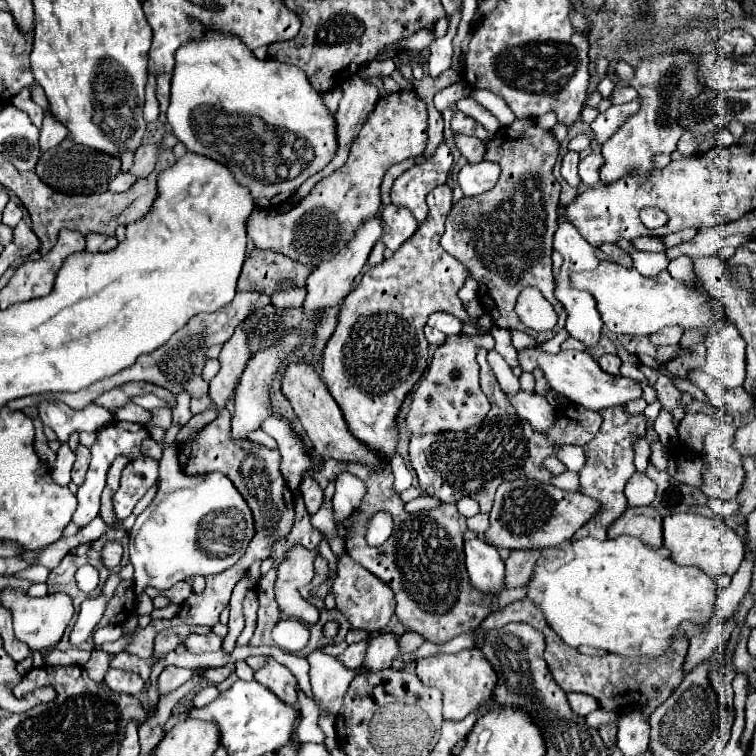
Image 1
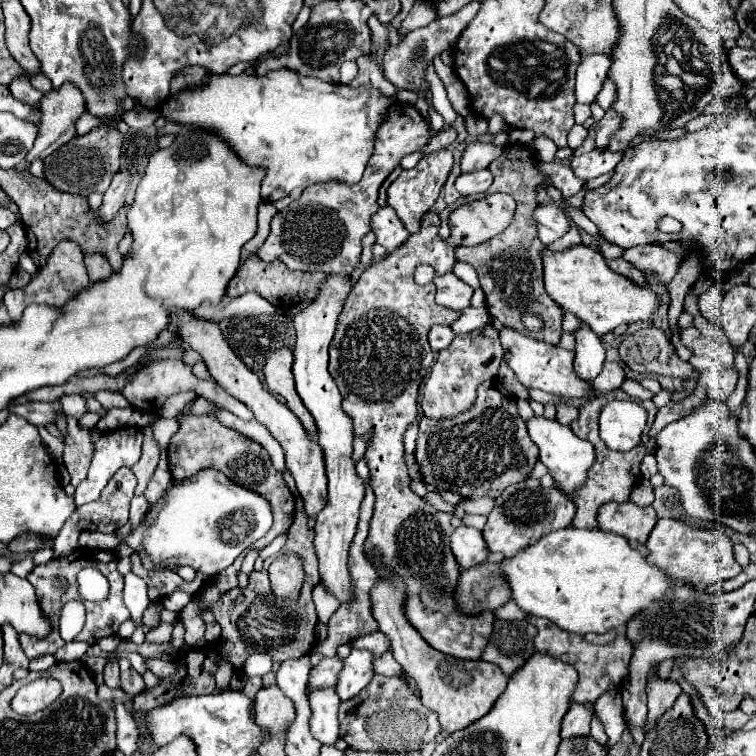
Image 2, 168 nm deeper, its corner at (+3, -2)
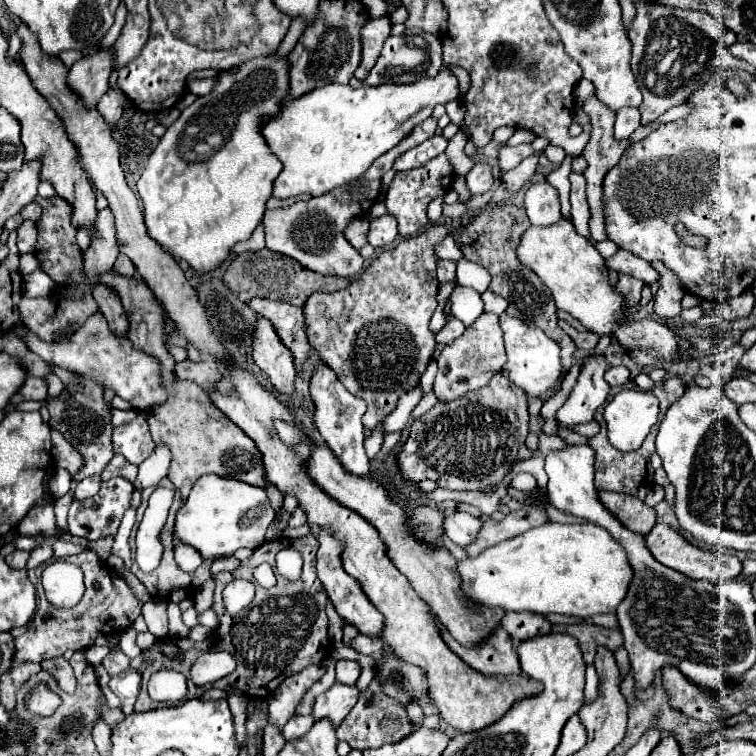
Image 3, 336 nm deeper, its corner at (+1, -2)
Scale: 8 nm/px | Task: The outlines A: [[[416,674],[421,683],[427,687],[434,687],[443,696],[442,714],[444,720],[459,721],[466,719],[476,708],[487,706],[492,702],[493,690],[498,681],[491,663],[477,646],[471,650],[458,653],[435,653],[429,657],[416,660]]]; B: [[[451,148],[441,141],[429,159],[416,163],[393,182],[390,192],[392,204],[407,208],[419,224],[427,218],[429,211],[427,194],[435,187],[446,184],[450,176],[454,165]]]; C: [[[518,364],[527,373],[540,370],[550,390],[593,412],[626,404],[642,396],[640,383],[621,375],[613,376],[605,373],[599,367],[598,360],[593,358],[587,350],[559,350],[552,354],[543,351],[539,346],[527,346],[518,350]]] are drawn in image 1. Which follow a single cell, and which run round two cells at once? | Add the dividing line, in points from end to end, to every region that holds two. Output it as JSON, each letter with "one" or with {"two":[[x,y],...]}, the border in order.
{"A":"one","B":"one","C":"one"}

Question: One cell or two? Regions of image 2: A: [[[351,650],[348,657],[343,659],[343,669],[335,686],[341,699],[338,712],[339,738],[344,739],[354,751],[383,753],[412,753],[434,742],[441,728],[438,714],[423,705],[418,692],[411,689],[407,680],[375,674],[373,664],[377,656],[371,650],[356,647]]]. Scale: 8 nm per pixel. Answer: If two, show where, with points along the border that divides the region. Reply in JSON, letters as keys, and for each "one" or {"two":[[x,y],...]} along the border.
{"A":{"two":[[375,674],[358,693],[341,702]]}}

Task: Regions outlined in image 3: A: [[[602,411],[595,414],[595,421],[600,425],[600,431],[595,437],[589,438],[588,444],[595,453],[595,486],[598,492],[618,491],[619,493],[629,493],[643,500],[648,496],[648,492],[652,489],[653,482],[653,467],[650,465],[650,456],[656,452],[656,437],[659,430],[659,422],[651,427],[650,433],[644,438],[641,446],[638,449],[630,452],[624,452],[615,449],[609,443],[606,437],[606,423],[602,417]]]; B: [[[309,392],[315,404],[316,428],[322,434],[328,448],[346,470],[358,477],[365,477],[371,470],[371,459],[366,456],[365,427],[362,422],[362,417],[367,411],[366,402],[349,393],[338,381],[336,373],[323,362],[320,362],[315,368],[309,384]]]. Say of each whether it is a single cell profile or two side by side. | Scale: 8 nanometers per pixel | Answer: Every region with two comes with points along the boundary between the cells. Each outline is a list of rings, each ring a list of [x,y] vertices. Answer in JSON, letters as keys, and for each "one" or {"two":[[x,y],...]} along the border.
{"A":"one","B":"one"}

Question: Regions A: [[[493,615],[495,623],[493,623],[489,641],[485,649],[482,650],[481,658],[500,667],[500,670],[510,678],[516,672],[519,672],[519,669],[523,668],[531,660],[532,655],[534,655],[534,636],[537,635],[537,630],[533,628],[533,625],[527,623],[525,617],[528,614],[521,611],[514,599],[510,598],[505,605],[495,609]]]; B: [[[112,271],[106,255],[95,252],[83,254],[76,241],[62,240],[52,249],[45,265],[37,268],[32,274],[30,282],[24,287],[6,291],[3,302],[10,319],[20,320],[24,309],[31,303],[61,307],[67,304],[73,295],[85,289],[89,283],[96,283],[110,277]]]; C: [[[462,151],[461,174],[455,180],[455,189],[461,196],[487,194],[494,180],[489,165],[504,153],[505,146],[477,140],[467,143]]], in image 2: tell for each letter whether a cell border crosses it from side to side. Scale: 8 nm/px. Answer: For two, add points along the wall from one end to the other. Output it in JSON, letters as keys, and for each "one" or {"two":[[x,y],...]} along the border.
{"A":{"two":[[495,620],[510,620],[524,620]]},"B":{"two":[[84,254],[83,262],[90,282]]},"C":{"two":[[488,168],[474,170],[461,172]]}}

